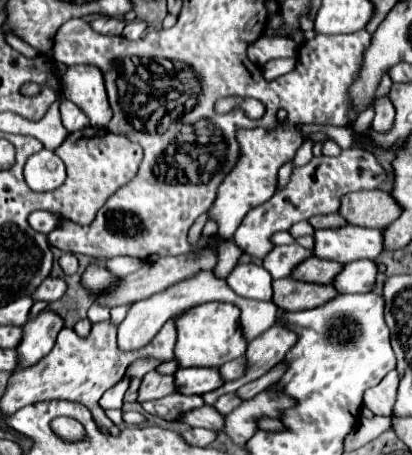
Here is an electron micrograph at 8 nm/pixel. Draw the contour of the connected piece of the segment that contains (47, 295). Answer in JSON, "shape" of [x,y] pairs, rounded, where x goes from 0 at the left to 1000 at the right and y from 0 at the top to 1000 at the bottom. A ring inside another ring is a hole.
{"shape":[[[112,609],[112,618],[102,618],[102,626],[83,640],[83,662],[141,662],[155,644],[160,644],[165,626],[150,609]]]}

